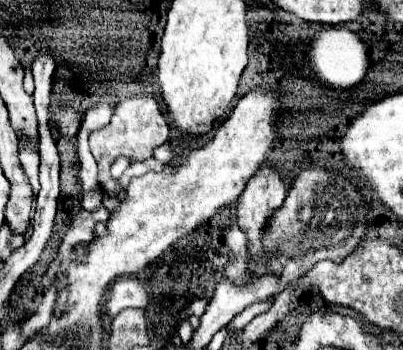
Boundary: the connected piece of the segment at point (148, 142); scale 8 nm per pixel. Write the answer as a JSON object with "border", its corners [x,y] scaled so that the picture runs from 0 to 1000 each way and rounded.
{"border":[[[375,274],[315,280],[315,286],[295,291],[290,309],[280,314],[275,349],[251,371],[231,371],[221,389],[226,440],[236,446],[236,457],[246,469],[246,531],[256,537],[256,549],[266,549],[266,554],[290,549],[290,520],[275,509],[270,480],[295,446],[310,446],[325,457],[365,457],[365,451],[375,451],[375,434],[390,417],[400,417],[419,400],[419,377],[424,377],[424,366],[395,314],[395,297]]]}

